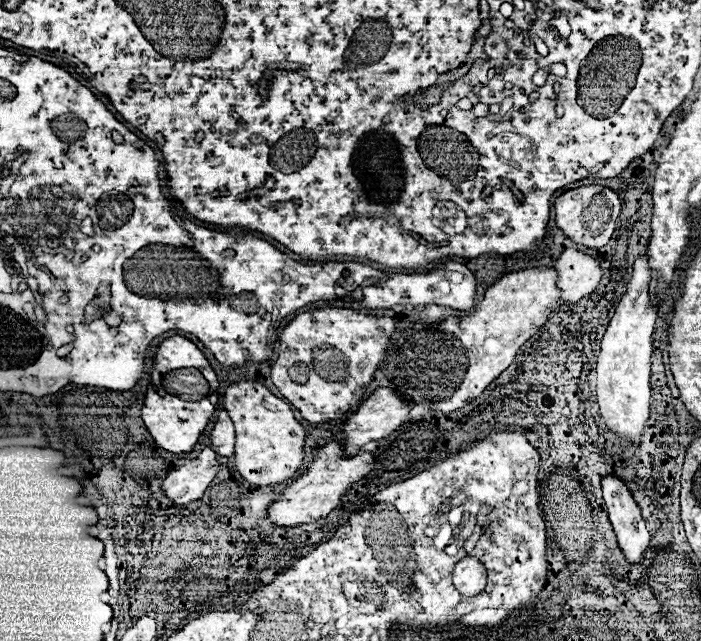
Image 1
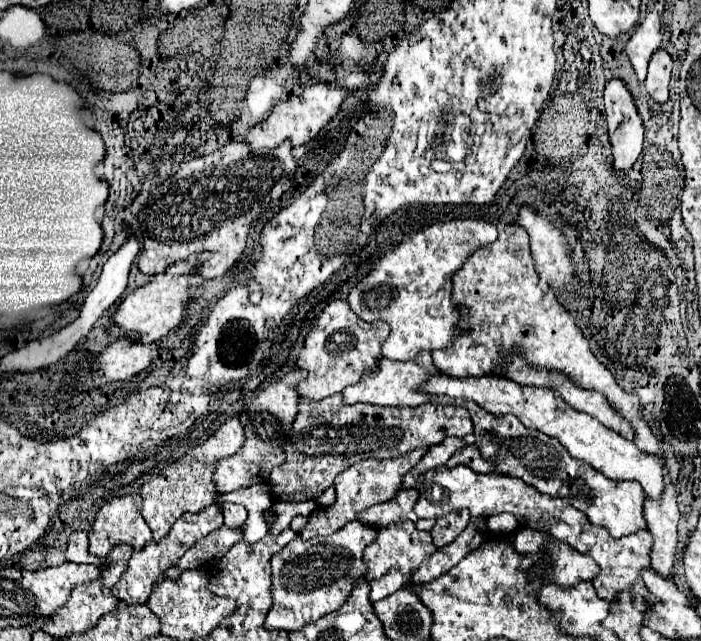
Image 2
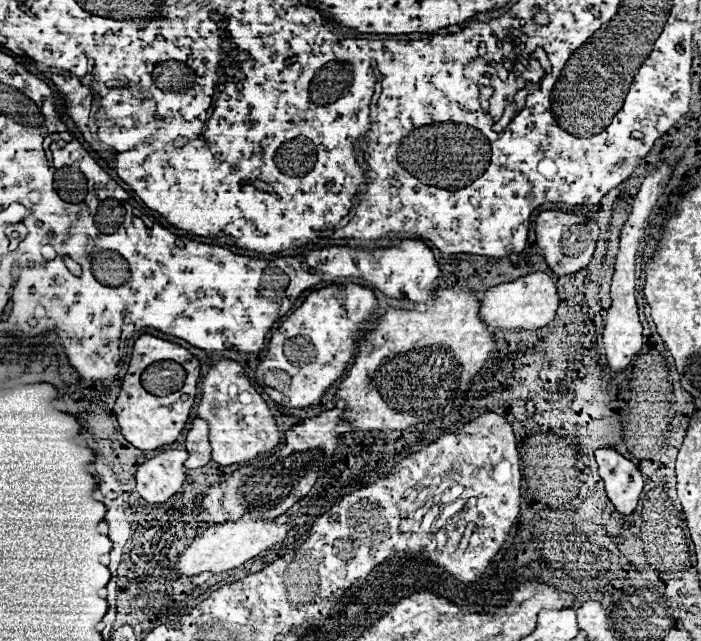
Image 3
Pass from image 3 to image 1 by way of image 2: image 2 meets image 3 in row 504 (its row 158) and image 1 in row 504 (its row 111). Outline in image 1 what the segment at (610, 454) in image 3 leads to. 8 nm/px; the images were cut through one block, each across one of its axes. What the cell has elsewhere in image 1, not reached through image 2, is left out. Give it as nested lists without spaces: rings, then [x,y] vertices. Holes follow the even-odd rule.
[[[616,476],[602,478],[602,492],[618,546],[624,552],[624,558],[636,566],[650,544],[650,532],[640,516],[640,508],[626,484]]]

